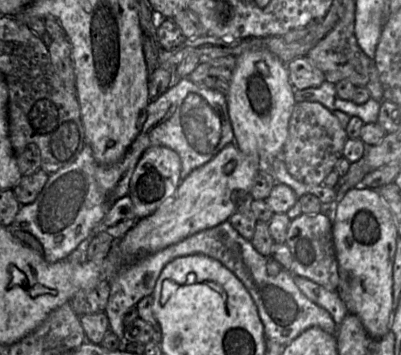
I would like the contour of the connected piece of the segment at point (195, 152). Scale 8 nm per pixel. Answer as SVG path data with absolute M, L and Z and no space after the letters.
M183 77L159 98L149 102L146 121L122 159L110 165L97 164L95 179L107 200L114 203L129 194L133 172L148 148L164 146L174 150L181 160L180 178L183 180L230 143L234 143L234 132L227 97L214 88L198 86L188 77Z

